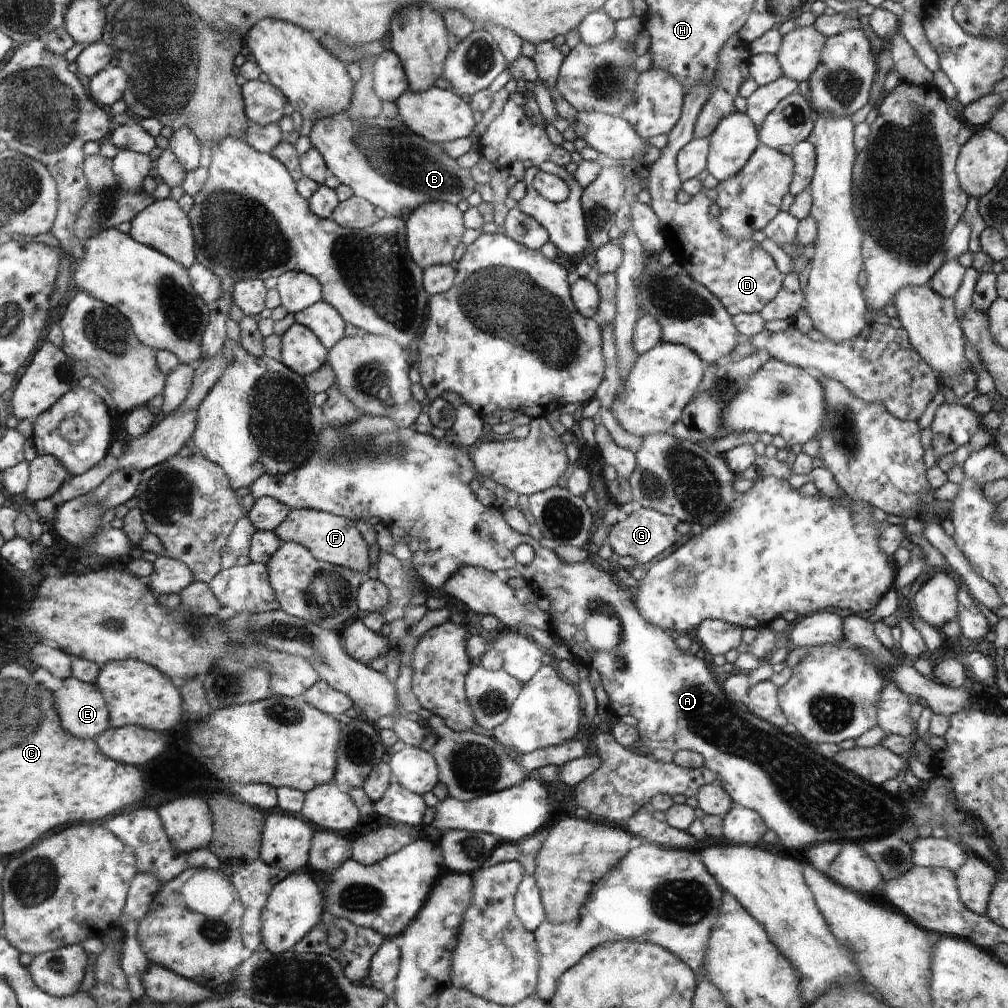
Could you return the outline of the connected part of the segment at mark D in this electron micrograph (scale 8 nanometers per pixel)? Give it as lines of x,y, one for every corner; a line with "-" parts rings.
710,82
702,84
702,86
694,86
690,90
690,94
686,95
682,118
679,119
674,130
667,133
669,140
666,148
662,148
659,158
648,166
647,188
650,190
650,196
652,196
652,202
649,205
653,208
656,216
658,216
658,220
660,220
660,226
662,226
665,238
665,248
668,248
674,254
675,262
683,266
692,280
700,282
718,300
721,300
724,308
731,313
731,316
744,313
759,313
779,294
785,279
785,275
778,270
770,253
764,250
760,243
754,241
754,239
736,240
736,238
728,236
728,233
724,232
723,225
720,224
718,217
710,215
708,208
715,201
710,200
704,192
692,196
692,199
686,204
680,204
676,201
676,194
682,187
678,171
678,154
695,137
696,119
699,118
699,112
710,96
710,90
712,90

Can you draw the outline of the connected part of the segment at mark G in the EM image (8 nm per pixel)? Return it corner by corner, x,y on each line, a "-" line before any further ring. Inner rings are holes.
641,507
627,515
624,520
618,521
607,534
606,543
609,543
615,557
631,556
637,564
648,564
659,554
662,554
670,544
676,540
676,526
664,513

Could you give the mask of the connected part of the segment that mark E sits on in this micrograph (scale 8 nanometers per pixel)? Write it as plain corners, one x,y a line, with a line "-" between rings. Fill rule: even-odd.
68,678
64,681
62,688
54,692
56,706
62,716
64,728
68,729
74,736
83,739
98,739
111,727
111,712
106,696
97,683
88,684
79,678

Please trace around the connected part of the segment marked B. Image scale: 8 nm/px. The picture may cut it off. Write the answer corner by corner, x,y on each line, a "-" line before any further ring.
346,111
326,116
312,124
309,139
312,148
322,155
330,174
350,186
354,195
368,200
372,207
380,206
388,215
409,214
428,202
458,204
460,200
468,200
468,196
476,196
476,192
480,192
481,184
476,183
476,172
472,172
472,168
464,168
448,148
418,136
403,121
387,119
382,114
376,118
356,120
351,120

